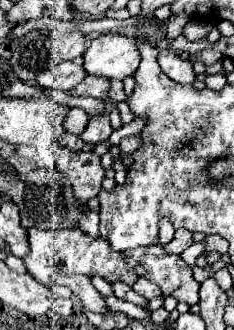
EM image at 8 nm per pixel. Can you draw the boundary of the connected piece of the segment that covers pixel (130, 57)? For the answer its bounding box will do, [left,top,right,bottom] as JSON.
[83,34,139,80]

